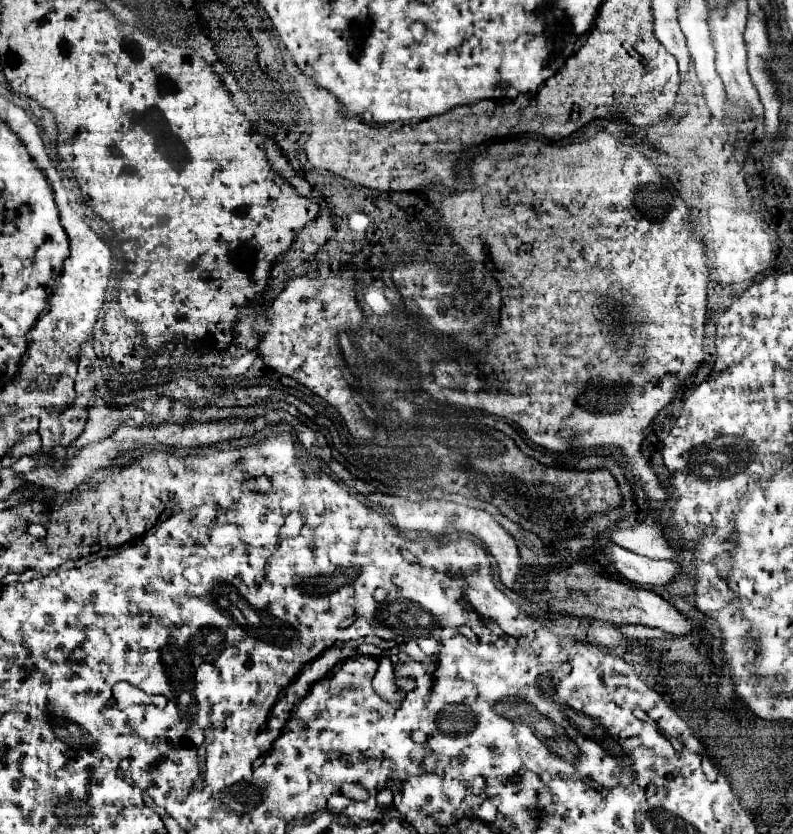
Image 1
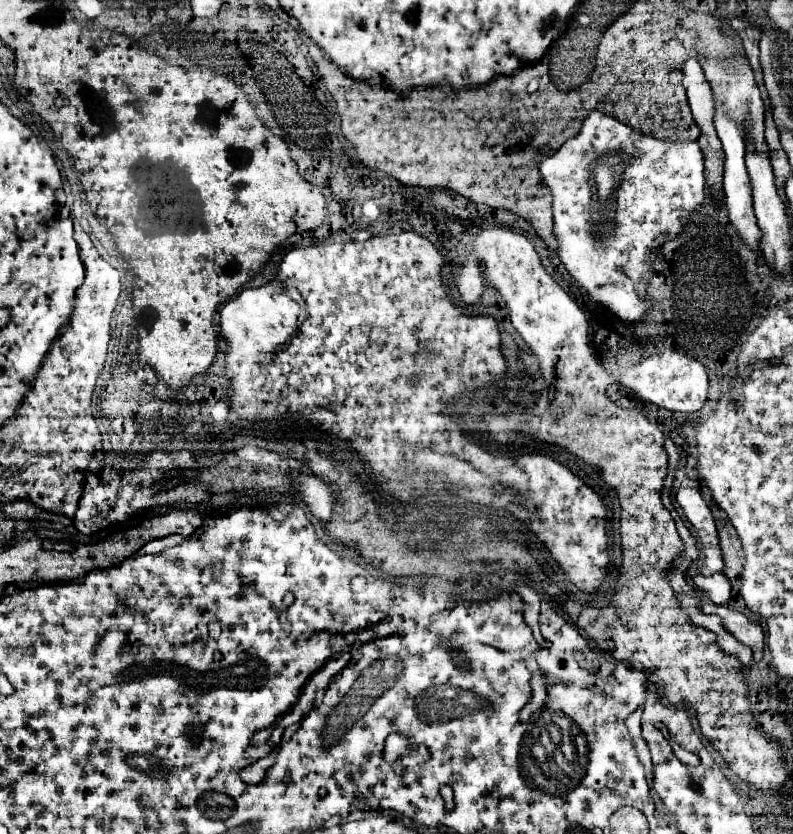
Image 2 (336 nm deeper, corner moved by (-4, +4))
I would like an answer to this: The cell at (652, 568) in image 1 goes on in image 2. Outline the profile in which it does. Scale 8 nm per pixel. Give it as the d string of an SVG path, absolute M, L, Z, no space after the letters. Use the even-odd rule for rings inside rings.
M716 573L710 577L694 575L694 585L716 605L724 605L730 599L732 585L724 573Z

